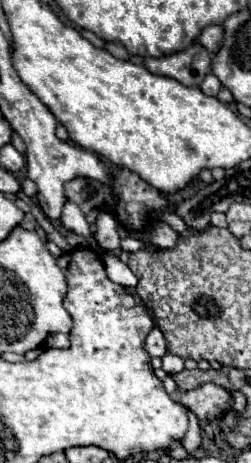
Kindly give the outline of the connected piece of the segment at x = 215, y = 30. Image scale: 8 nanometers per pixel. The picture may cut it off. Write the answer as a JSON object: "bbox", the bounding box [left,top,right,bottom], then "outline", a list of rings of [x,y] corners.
{"bbox":[198,26,224,54],"outline":[[[208,26],[204,28],[204,32],[198,36],[198,42],[210,52],[210,54],[216,54],[220,44],[222,44],[222,36],[224,36],[224,30],[222,26]]]}

